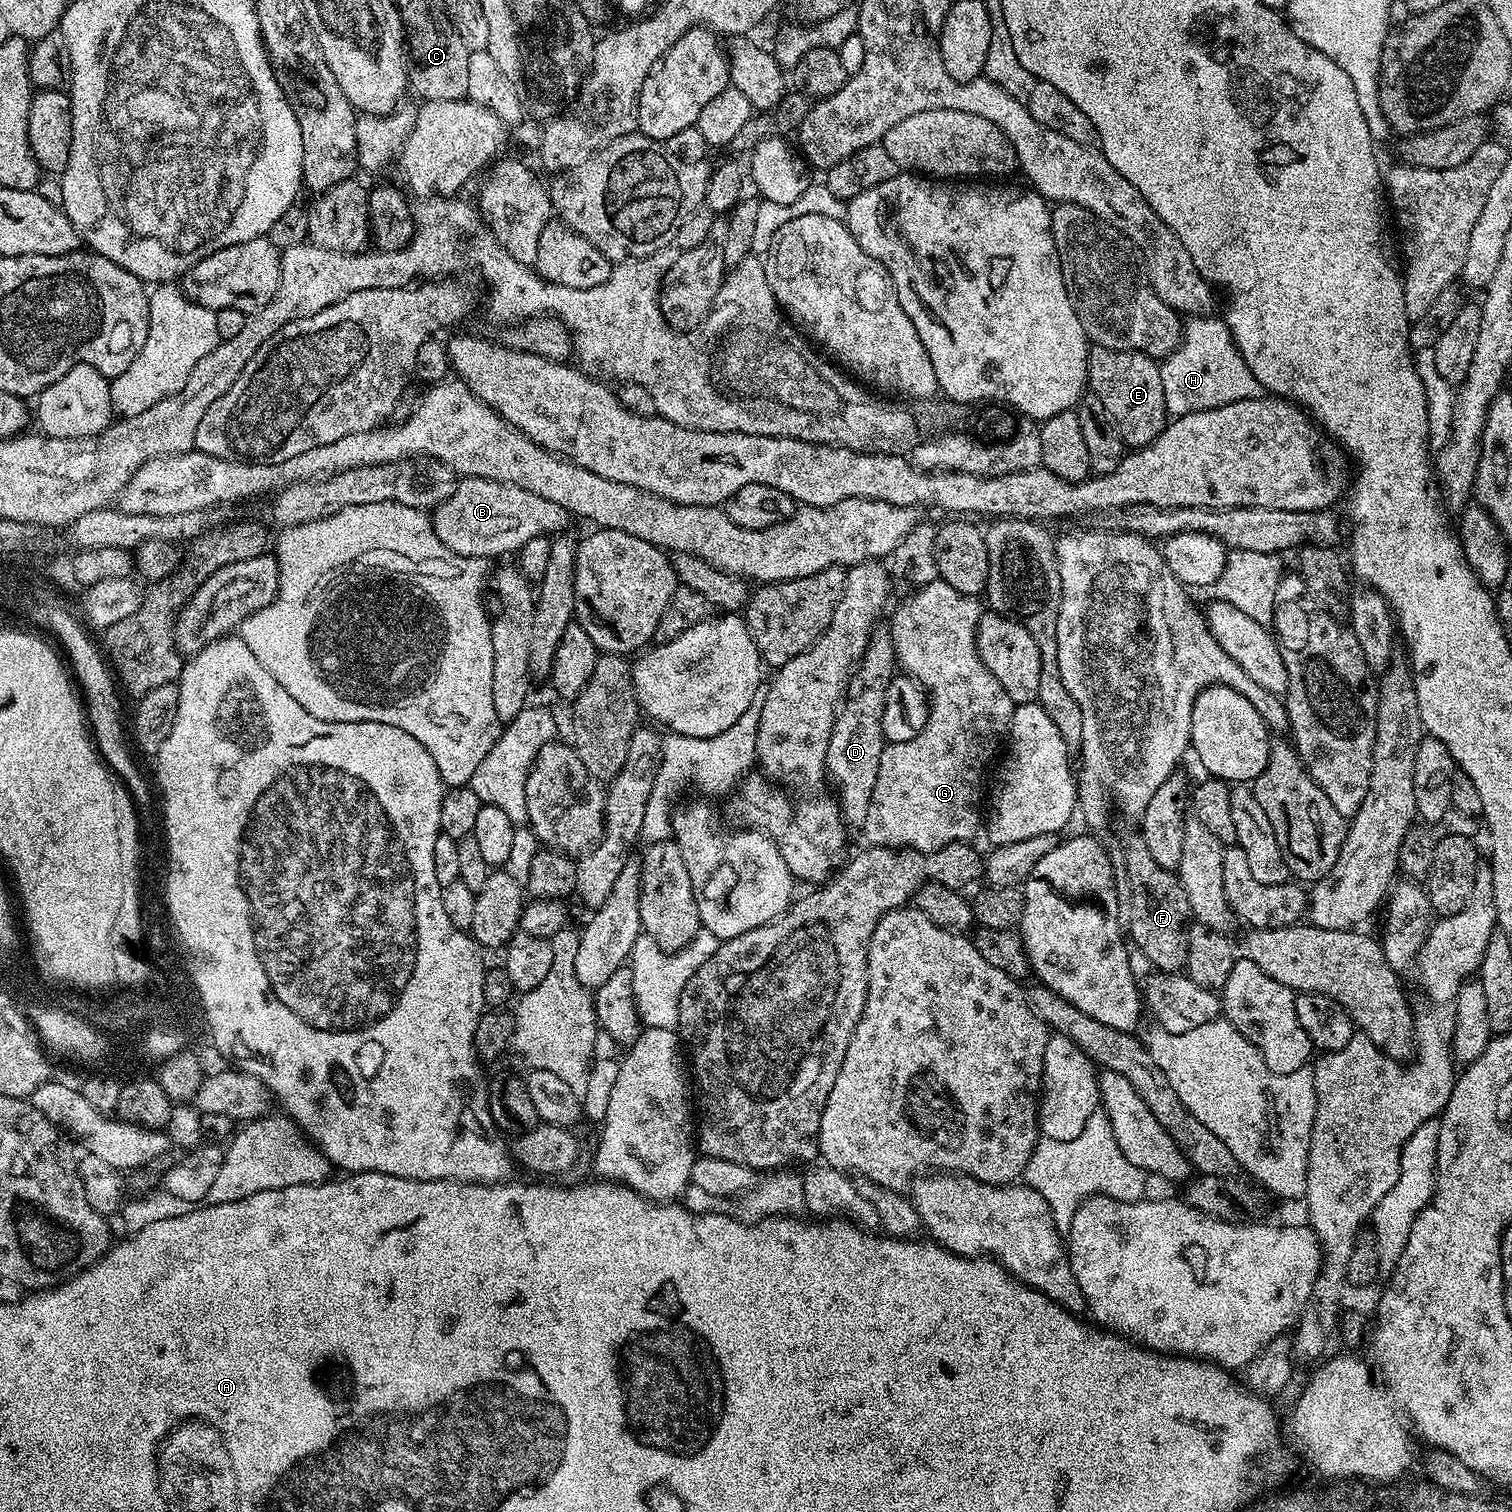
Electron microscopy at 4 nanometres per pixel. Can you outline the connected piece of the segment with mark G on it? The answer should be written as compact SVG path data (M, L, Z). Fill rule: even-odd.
M937 579L929 584L919 585L915 589L913 596L908 596L896 608L896 613L892 616L890 631L892 633L892 648L896 651L896 658L899 667L913 680L924 685L925 689L930 690L930 703L928 706L928 717L922 726L922 730L916 733L910 742L898 742L897 744L888 744L882 754L882 762L878 762L878 778L874 782L874 794L870 798L870 810L866 810L866 822L862 826L862 832L869 845L879 846L882 848L895 848L897 850L911 850L913 852L933 852L947 844L958 844L961 842L971 841L972 835L982 828L982 804L980 808L980 791L985 791L986 780L984 784L984 771L988 768L988 763L992 760L992 755L996 752L996 747L1001 747L1005 739L1008 723L1012 721L1012 709L1014 707L1010 694L1002 690L1002 682L986 670L982 658L976 649L976 623L980 621L982 615L982 604L977 597L960 594L954 590L942 579Z

